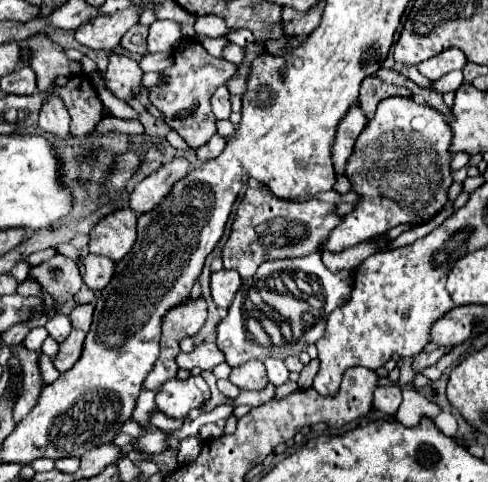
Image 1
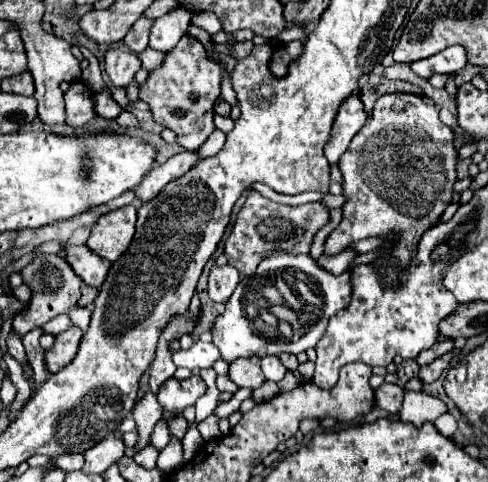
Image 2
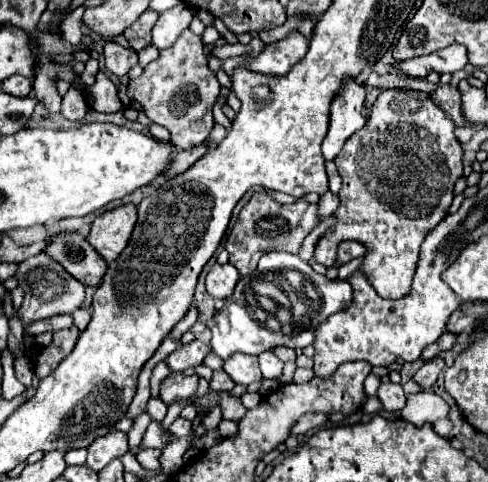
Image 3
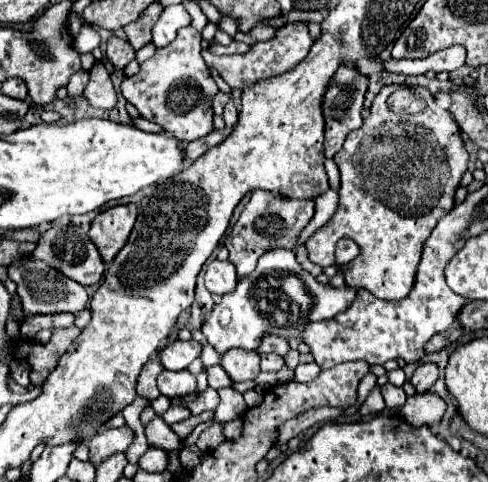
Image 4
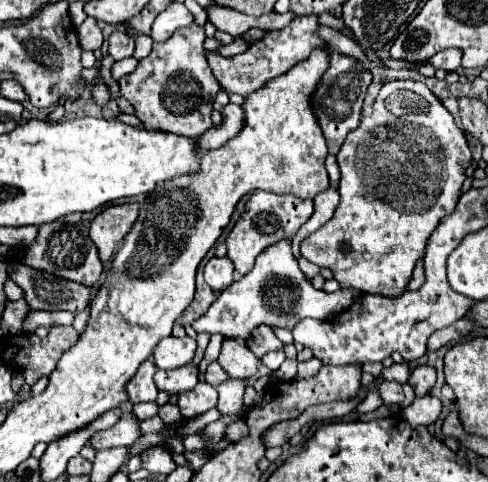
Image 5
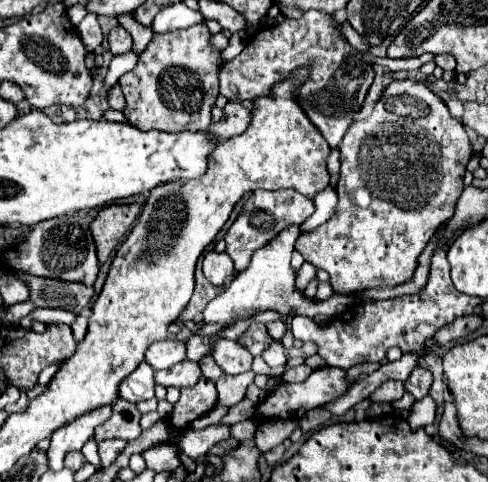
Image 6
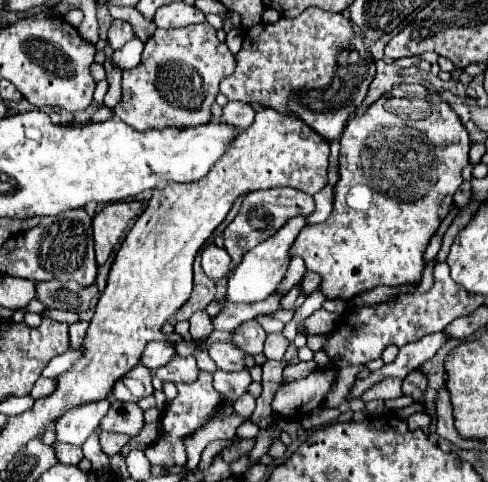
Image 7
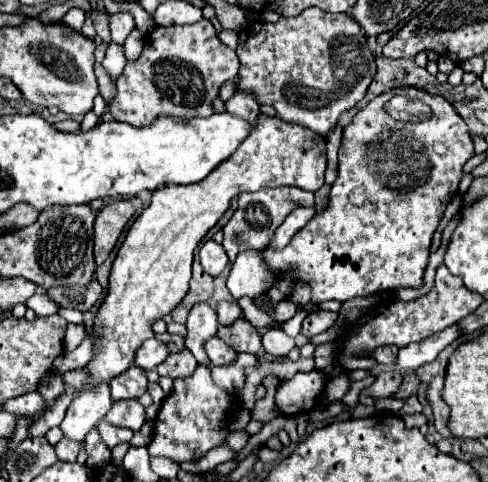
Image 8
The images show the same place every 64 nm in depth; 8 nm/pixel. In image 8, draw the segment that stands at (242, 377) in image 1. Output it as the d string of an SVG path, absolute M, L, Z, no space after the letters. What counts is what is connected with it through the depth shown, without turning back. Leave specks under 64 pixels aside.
M212 336L204 342L204 352L214 366L228 364L236 358L236 352L232 352L232 348L228 348L228 344L224 344L218 336Z

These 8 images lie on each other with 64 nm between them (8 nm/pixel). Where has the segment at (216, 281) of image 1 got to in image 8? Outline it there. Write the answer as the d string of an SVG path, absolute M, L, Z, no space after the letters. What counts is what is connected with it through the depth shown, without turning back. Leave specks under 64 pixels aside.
M206 240L198 254L200 254L200 262L202 262L204 270L210 276L218 276L228 264L228 256L226 256L222 244L216 244L214 240Z

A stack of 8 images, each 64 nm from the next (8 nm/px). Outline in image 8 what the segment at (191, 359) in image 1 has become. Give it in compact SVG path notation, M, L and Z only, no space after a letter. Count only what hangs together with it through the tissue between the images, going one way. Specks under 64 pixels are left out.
M150 338L150 340L144 340L144 344L136 350L134 364L142 370L152 370L152 368L156 368L156 364L164 362L166 356L168 356L166 344L158 342L156 338Z

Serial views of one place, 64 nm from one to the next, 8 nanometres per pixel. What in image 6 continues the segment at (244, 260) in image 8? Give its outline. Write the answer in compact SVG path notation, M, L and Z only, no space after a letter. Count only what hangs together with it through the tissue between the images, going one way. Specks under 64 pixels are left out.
M288 226L284 232L280 232L274 240L270 240L266 246L258 248L252 254L252 260L246 270L238 272L234 280L224 288L222 294L218 294L204 310L204 322L222 322L222 324L236 324L238 320L252 318L258 312L264 310L278 310L282 314L296 310L296 314L306 314L306 316L316 316L316 314L326 314L326 316L336 316L356 304L354 294L332 294L324 302L316 302L314 298L304 298L302 292L294 290L294 280L296 272L290 266L290 256L296 238L300 236L300 226Z

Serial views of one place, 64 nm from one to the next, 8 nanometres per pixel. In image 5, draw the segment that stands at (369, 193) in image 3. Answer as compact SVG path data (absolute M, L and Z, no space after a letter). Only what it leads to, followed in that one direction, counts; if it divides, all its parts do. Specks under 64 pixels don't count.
M390 80L382 86L372 106L372 114L362 118L360 126L346 136L336 158L342 170L338 186L340 204L322 228L302 240L300 252L316 266L330 268L340 288L354 288L390 298L400 296L412 278L416 260L426 250L430 234L458 204L466 180L464 172L472 160L466 134L424 82Z

